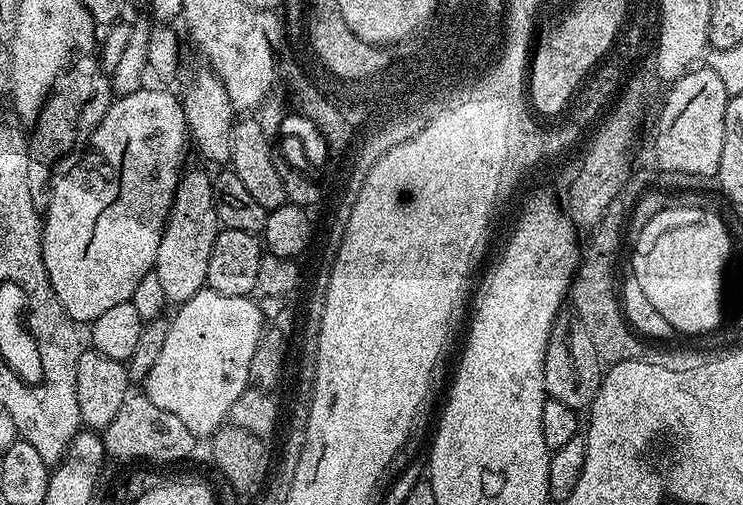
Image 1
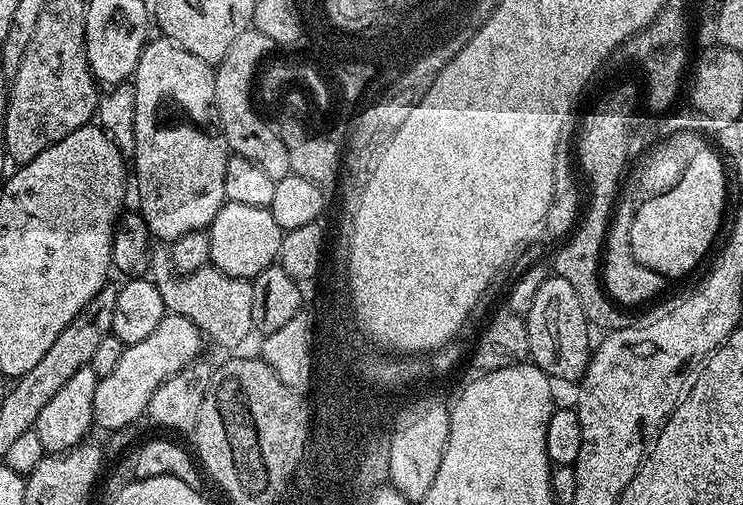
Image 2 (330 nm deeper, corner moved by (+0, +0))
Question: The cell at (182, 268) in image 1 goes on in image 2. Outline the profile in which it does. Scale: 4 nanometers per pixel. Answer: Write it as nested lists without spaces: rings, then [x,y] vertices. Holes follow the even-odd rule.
[[[163,38],[149,39],[144,49],[140,52],[138,66],[134,73],[134,87],[136,89],[134,94],[134,138],[136,139],[136,151],[134,153],[136,172],[134,168],[134,180],[136,176],[136,192],[140,195],[138,211],[143,216],[149,233],[155,239],[157,236],[160,240],[171,242],[182,238],[182,234],[190,234],[191,232],[207,229],[212,219],[218,214],[218,210],[226,203],[222,182],[226,175],[226,162],[230,155],[230,149],[218,118],[218,106],[216,105],[216,95],[214,94],[215,81],[216,74],[213,65],[207,64],[202,58],[198,58],[198,54],[190,54],[190,50],[182,50],[182,46],[178,46],[173,40]]]

